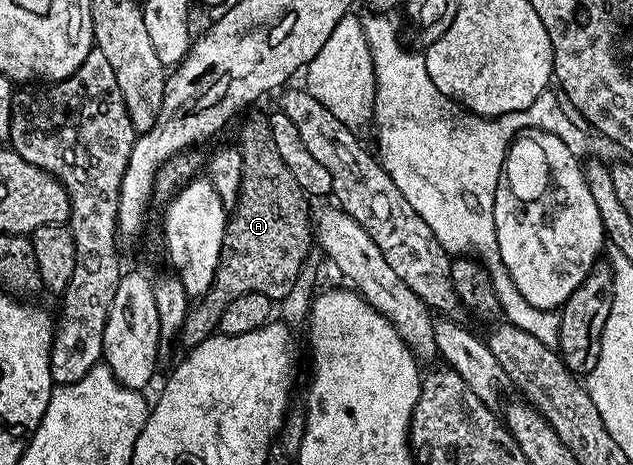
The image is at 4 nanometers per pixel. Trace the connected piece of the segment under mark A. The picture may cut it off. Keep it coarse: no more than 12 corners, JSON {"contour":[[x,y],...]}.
{"contour":[[267,118],[241,125],[240,200],[212,290],[178,338],[251,291],[286,297],[314,247],[309,200]]}

